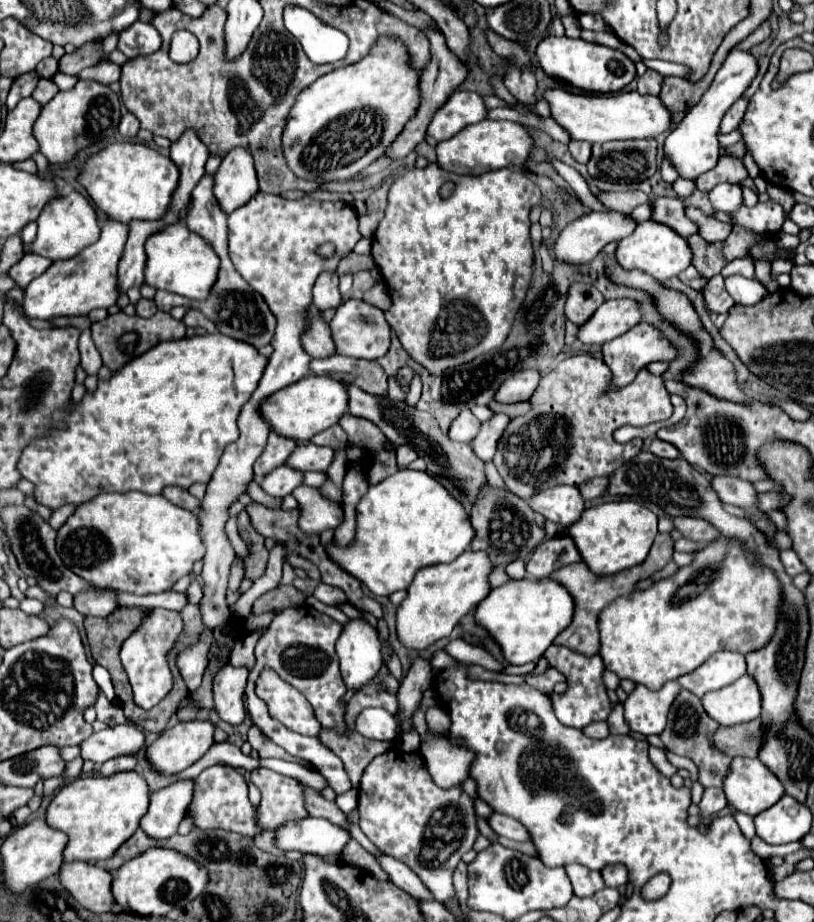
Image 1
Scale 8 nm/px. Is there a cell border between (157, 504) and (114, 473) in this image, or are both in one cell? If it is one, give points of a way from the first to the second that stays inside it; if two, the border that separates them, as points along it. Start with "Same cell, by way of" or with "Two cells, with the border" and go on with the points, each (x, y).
Two cells, with the border (76, 506), (90, 501), (93, 497), (99, 495), (100, 492), (128, 493), (129, 491), (140, 491), (149, 495), (162, 494)

